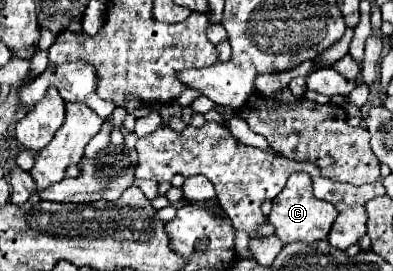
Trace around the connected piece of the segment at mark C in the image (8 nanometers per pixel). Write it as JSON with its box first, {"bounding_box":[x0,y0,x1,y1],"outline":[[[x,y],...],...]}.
{"bounding_box":[269,172,337,244],"outline":[[[305,172],[293,174],[285,188],[273,198],[273,210],[269,214],[269,222],[277,228],[277,236],[283,240],[283,244],[303,240],[303,242],[315,242],[329,236],[329,230],[337,218],[337,210],[331,202],[317,200],[313,196],[313,182],[311,176]]]}

